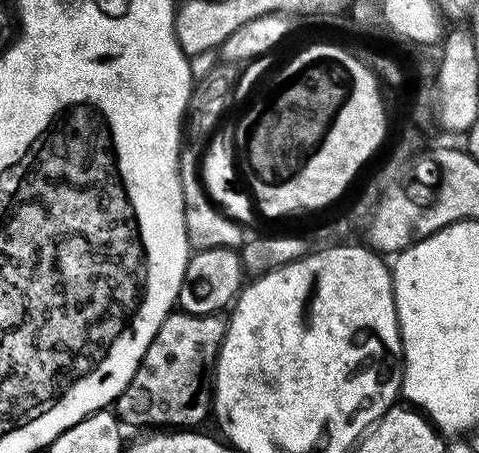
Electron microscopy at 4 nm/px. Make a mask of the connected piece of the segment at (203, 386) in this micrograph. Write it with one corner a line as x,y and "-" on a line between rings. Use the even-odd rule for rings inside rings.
171,311
160,323
160,331
148,343
148,351
140,359
136,373
124,387
124,391
116,402
116,416
123,426
129,425
158,425
154,427
173,427
182,431
187,427
198,427
212,409
212,370
214,361
222,346
226,334
225,316
213,313
212,315
192,315
181,311

